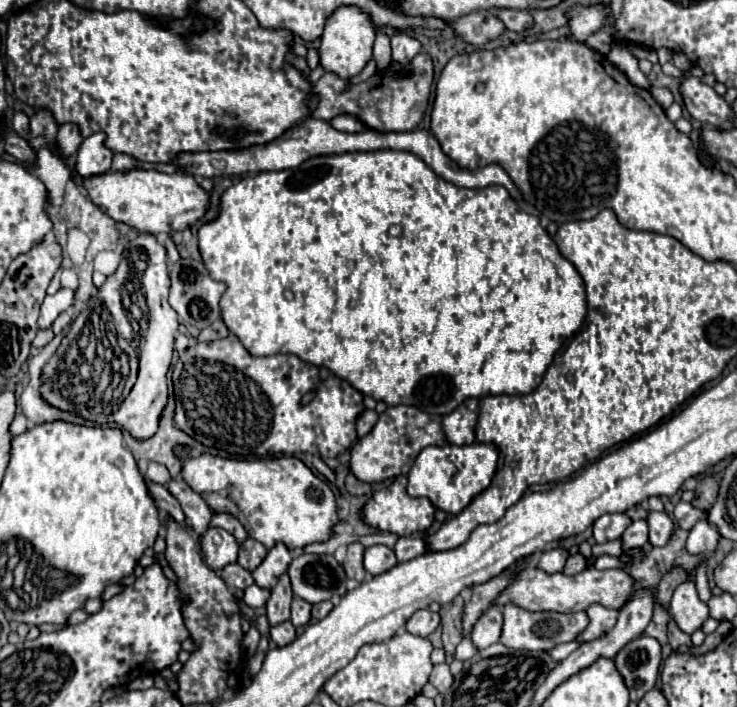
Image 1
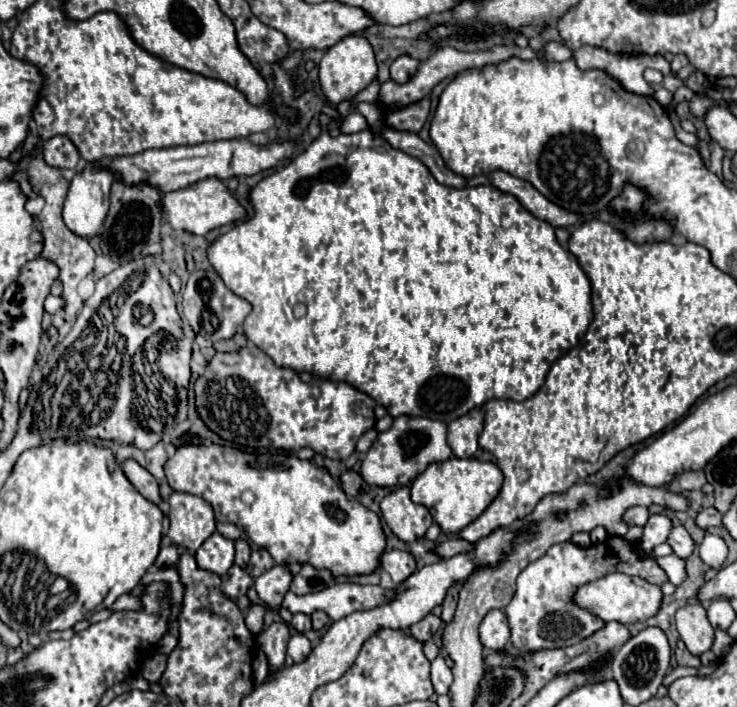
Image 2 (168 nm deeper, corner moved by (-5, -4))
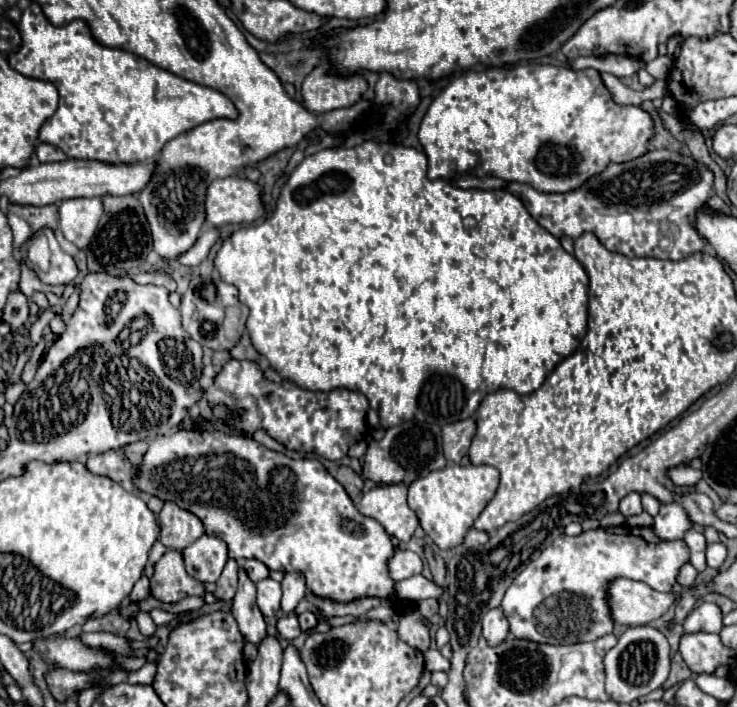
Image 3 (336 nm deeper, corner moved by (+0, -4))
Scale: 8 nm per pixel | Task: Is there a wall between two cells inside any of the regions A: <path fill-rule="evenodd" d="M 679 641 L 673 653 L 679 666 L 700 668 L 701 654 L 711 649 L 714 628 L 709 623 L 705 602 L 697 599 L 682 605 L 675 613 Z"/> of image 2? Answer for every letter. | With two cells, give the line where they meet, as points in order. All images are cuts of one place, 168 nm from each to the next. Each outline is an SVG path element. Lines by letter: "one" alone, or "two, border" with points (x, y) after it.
A: two, border (679, 639), (694, 655), (699, 657)

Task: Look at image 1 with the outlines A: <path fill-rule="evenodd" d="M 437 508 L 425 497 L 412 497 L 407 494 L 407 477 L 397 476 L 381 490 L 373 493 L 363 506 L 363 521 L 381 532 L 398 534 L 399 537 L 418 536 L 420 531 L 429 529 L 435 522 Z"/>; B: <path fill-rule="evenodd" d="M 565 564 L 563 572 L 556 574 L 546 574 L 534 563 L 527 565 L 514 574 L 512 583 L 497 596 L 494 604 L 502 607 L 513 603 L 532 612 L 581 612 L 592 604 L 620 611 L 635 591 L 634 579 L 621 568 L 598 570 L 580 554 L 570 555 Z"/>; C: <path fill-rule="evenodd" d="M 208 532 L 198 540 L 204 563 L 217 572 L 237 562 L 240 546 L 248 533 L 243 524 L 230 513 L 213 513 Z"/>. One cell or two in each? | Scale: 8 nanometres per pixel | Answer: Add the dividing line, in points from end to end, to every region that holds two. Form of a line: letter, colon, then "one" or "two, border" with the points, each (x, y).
A: one
B: two, border (588, 564), (581, 571), (572, 575), (562, 573)
C: two, border (210, 525), (225, 529), (240, 545)

